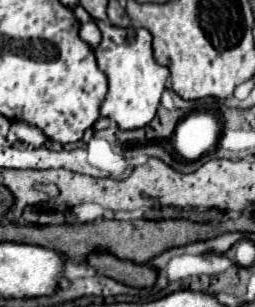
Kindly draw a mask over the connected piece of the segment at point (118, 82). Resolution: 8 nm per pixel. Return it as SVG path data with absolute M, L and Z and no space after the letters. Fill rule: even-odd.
M98 22L102 42L94 48L98 68L108 78L108 94L100 108L102 116L112 118L122 130L142 128L152 122L158 112L160 96L166 90L168 68L160 66L152 56L152 36L146 28L118 28L110 22Z

